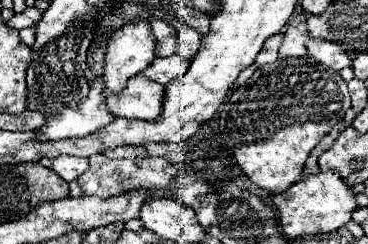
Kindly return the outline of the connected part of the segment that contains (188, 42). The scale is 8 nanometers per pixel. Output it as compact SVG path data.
M175 23L175 31L177 31L177 53L181 55L181 57L187 57L187 59L191 59L195 53L197 53L197 49L199 49L199 39L201 39L201 35L199 33L195 33L187 23Z

